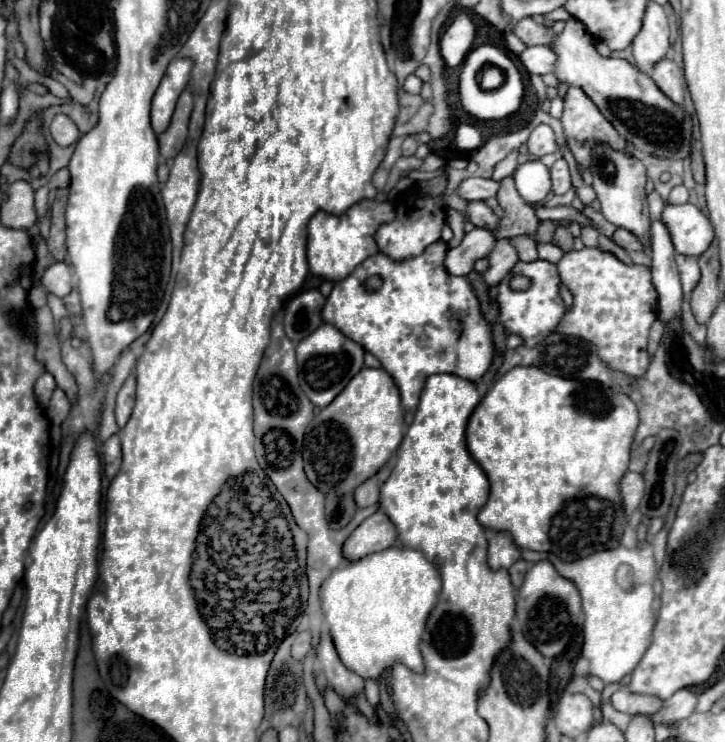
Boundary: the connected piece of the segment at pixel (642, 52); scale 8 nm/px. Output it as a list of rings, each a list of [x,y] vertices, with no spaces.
[[[649,1],[647,13],[643,19],[643,27],[639,35],[633,39],[633,57],[635,67],[643,73],[649,73],[659,59],[665,59],[669,49],[669,23],[661,5]]]

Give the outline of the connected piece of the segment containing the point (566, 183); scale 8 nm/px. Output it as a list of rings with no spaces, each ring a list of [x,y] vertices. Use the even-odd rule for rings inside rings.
[[[565,159],[555,161],[555,165],[551,167],[551,181],[553,181],[555,195],[563,195],[571,189],[571,175],[569,175],[569,167]]]

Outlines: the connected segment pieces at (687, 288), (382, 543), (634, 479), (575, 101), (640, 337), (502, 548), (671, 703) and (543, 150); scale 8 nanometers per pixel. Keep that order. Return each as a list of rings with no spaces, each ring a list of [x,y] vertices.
[[[677,255],[677,269],[679,269],[679,279],[681,279],[681,285],[683,285],[683,293],[689,297],[689,293],[695,287],[695,283],[699,281],[697,257]]]
[[[377,511],[371,517],[367,517],[345,541],[343,557],[349,561],[357,561],[363,555],[391,547],[395,541],[397,541],[397,527],[383,511]]]
[[[631,471],[625,473],[625,477],[621,479],[621,495],[623,495],[625,513],[631,515],[643,499],[643,475]]]
[[[569,87],[567,97],[565,97],[565,111],[563,111],[561,123],[563,123],[567,149],[573,153],[573,157],[577,161],[577,169],[581,173],[591,167],[591,151],[593,151],[595,143],[607,143],[609,147],[615,147],[615,151],[629,153],[627,141],[615,131],[615,127],[601,115],[601,111],[595,107],[595,103],[579,87]]]
[[[591,247],[565,253],[557,263],[557,269],[561,283],[567,285],[567,289],[573,293],[573,305],[559,321],[555,333],[575,335],[587,339],[589,343],[595,343],[599,359],[603,359],[603,363],[607,363],[613,371],[621,371],[629,377],[641,377],[649,367],[649,355],[647,355],[649,329],[657,321],[657,293],[651,283],[649,269],[643,265],[625,265],[615,255]]]
[[[495,533],[489,541],[489,567],[491,569],[509,569],[519,561],[519,549],[513,545],[507,533]]]
[[[681,689],[677,691],[673,697],[663,701],[663,707],[653,713],[647,715],[647,719],[651,721],[651,725],[673,725],[685,717],[689,717],[695,711],[695,703],[697,703],[697,695],[689,689]]]
[[[539,125],[531,133],[531,137],[527,141],[527,149],[529,149],[529,155],[535,157],[535,159],[539,159],[547,153],[553,153],[557,149],[557,143],[555,143],[555,135],[553,135],[551,127],[549,125]]]

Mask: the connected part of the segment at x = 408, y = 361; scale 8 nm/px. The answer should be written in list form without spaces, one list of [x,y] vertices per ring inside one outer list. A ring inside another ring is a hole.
[[[443,239],[429,245],[419,257],[407,259],[403,263],[391,261],[387,255],[377,253],[365,259],[347,279],[339,281],[322,310],[323,323],[335,325],[343,335],[355,339],[365,351],[373,353],[383,369],[393,377],[395,385],[401,393],[401,403],[407,411],[415,411],[419,403],[419,393],[425,385],[425,379],[433,373],[453,373],[465,377],[469,381],[479,381],[483,373],[489,369],[493,361],[493,333],[491,323],[483,317],[479,299],[473,291],[473,285],[467,277],[457,277],[447,273],[443,267],[443,259],[447,255],[447,243]],[[367,275],[381,275],[383,285],[367,293],[363,289],[363,281]]]

